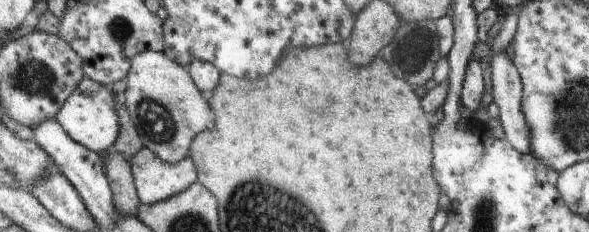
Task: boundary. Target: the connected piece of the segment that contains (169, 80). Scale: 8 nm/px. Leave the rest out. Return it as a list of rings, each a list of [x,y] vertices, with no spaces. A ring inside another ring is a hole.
[[[144,51],[136,56],[129,68],[128,78],[127,88],[121,97],[124,99],[132,122],[136,125],[140,142],[166,163],[174,164],[188,158],[192,139],[199,132],[210,131],[216,126],[216,113],[202,98],[200,89],[190,76],[188,66],[178,64],[178,61],[166,56],[165,52]]]

